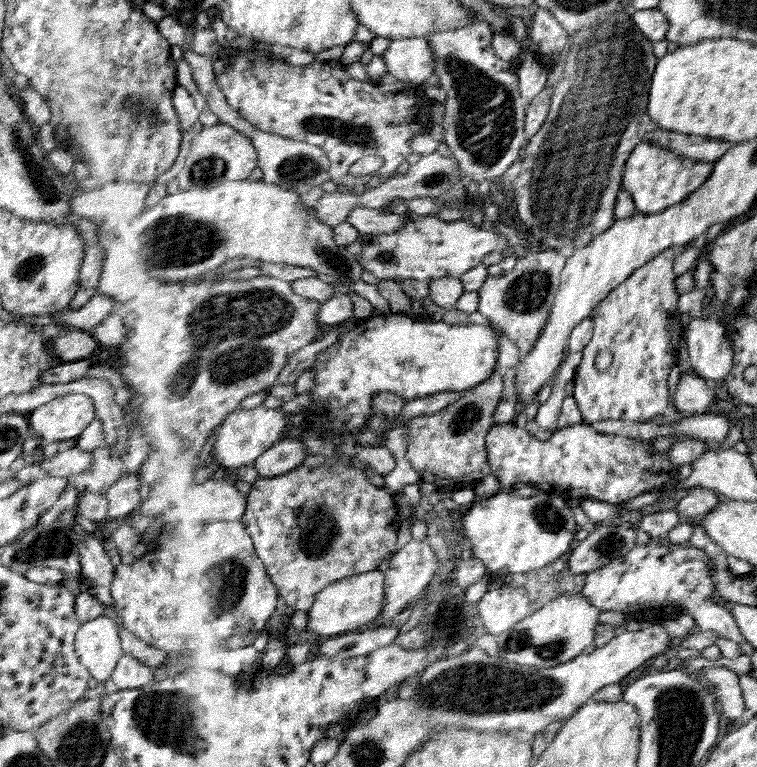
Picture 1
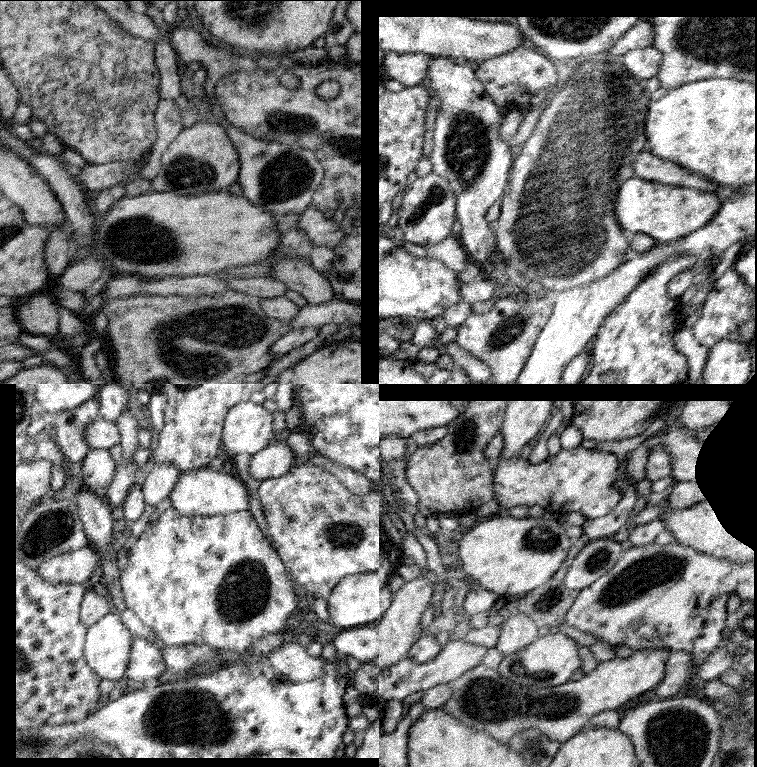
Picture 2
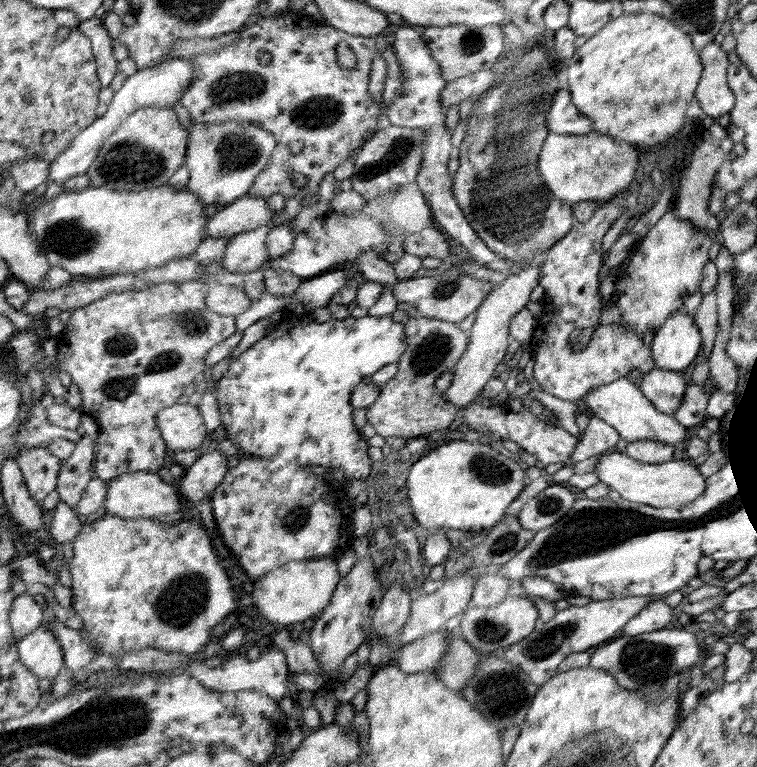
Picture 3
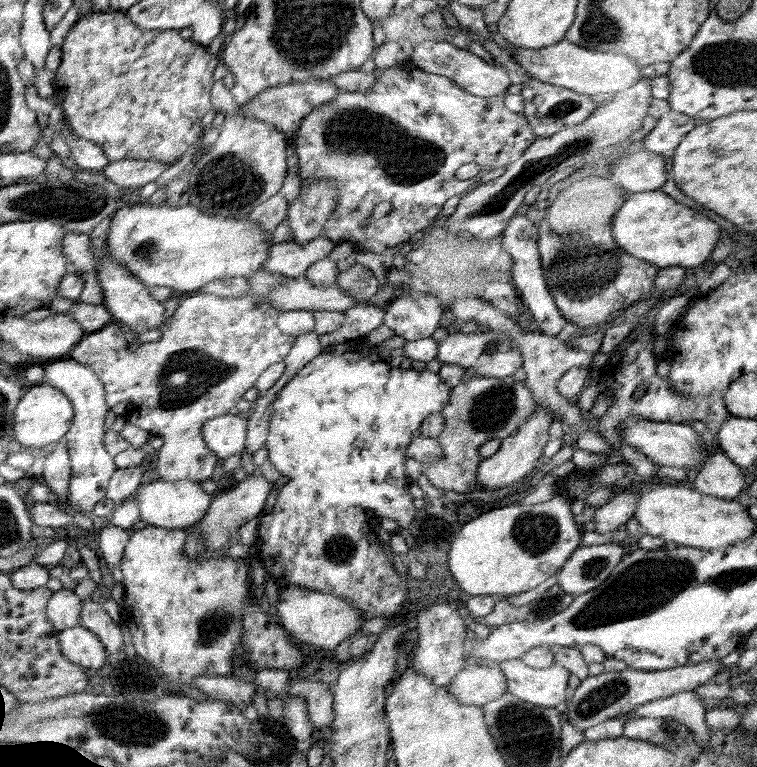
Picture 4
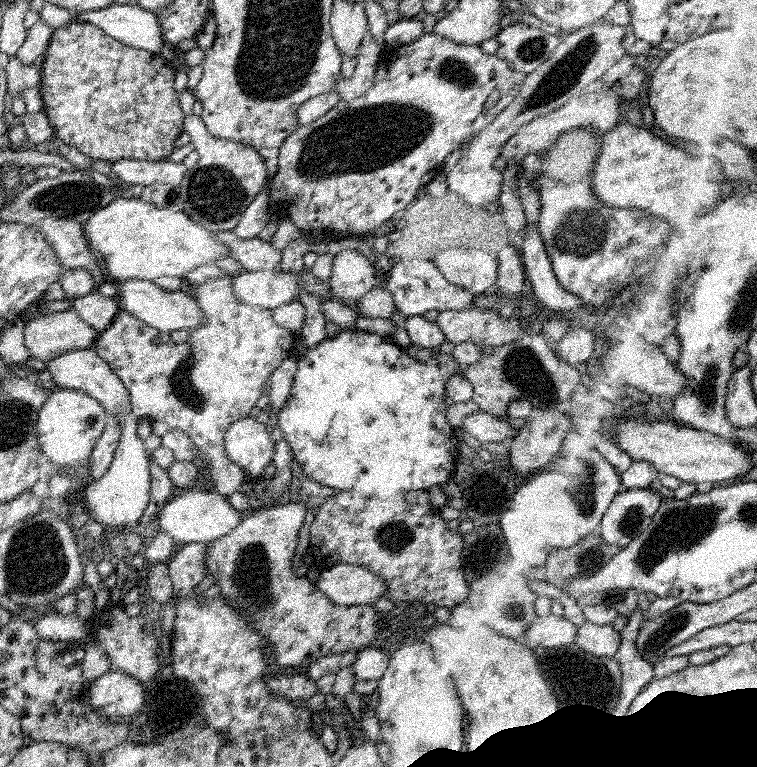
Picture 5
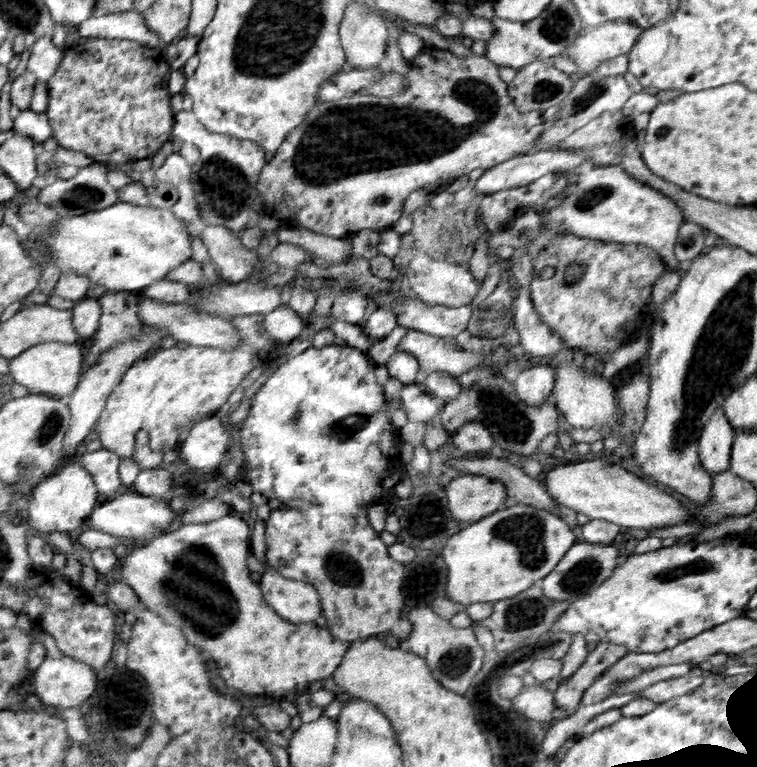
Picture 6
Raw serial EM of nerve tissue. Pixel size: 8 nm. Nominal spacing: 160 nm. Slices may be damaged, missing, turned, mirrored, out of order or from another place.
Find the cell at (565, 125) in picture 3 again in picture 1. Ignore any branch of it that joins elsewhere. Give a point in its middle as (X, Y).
(693, 148)

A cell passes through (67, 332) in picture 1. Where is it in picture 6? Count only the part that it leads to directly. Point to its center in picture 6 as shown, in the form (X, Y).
(33, 326)

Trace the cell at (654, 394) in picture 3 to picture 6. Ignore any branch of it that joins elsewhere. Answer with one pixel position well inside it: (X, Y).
(753, 456)

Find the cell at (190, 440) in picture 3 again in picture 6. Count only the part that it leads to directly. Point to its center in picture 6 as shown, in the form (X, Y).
(205, 447)

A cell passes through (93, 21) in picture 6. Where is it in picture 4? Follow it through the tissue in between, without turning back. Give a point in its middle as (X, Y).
(169, 8)

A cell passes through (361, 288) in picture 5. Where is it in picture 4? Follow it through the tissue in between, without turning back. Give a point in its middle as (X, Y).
(359, 282)

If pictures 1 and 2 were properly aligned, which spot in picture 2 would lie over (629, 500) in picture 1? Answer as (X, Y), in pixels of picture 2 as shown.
(621, 511)

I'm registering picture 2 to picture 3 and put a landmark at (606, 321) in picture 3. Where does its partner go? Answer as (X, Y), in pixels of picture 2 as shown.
(660, 358)

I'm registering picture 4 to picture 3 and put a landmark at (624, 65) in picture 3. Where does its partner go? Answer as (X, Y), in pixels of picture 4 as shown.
(738, 146)

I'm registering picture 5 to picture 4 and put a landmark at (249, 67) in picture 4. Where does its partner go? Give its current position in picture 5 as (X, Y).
(224, 94)

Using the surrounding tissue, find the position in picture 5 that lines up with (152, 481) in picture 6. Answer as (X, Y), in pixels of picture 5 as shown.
(199, 479)

